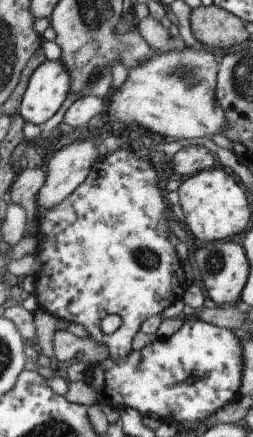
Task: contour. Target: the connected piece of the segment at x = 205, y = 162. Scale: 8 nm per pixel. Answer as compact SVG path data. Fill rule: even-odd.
M200 145L182 147L172 156L172 168L178 175L185 178L198 171L212 169L216 164L215 155Z

